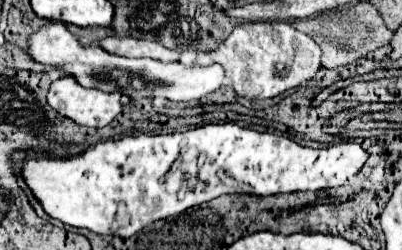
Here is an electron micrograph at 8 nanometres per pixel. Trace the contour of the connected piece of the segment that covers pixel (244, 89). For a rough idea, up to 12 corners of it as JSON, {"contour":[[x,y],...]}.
{"contour":[[288,21],[234,27],[218,63],[238,97],[274,99],[322,67]]}

